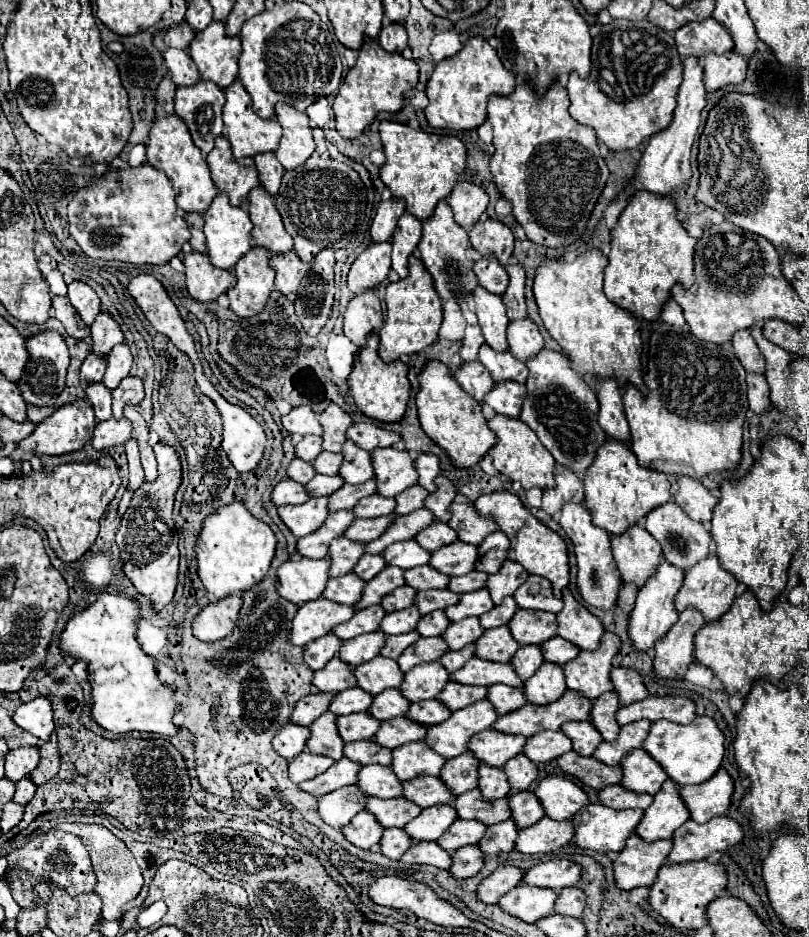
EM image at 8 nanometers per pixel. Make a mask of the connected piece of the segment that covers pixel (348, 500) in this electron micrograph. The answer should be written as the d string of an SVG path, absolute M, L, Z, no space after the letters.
M367 480L363 484L343 484L339 490L335 490L329 496L329 512L337 512L337 510L351 510L355 506L357 500L375 494L375 480Z

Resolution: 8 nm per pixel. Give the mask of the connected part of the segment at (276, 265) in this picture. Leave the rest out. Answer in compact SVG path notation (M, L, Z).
M295 252L281 254L281 256L271 256L269 266L275 270L275 289L283 295L296 292L301 280L311 268L309 264L301 262Z

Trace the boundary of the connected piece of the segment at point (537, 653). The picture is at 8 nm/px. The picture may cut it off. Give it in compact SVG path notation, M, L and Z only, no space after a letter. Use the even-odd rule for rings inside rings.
M521 646L515 656L511 658L511 666L515 674L525 682L533 676L533 672L543 664L541 660L541 648L539 646Z

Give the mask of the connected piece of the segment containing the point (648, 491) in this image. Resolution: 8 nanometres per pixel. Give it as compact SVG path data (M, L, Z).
M607 440L597 452L593 468L585 474L585 508L593 516L593 524L607 530L609 534L621 534L635 526L651 510L665 504L669 494L669 480L661 472L641 468L637 458L627 444L617 444L617 440Z

